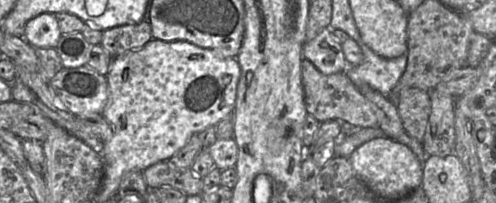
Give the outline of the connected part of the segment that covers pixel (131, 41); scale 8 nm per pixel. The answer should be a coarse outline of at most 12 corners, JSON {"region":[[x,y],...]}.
{"region":[[138,24],[103,31],[101,46],[114,59],[142,48],[151,26]]}

